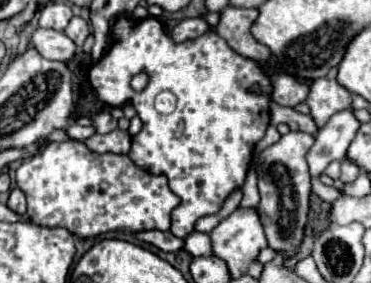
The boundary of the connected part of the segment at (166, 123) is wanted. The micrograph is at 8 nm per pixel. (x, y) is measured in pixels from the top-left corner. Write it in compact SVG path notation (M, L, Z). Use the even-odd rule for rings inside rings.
M119 16L113 24L111 46L103 54L103 58L89 70L89 82L105 104L111 104L111 96L127 96L127 100L135 106L143 128L139 134L133 136L129 158L137 166L151 170L153 174L165 174L169 178L171 192L181 198L181 204L173 210L171 222L171 232L177 238L185 238L187 234L191 234L199 218L217 214L225 198L233 190L243 186L247 170L251 166L255 144L265 136L265 130L269 126L269 104L273 86L269 74L255 60L243 58L241 54L231 50L231 46L213 30L207 30L193 40L173 42L173 38L165 32L163 24L153 16L139 22L131 16ZM141 72L149 76L149 84L145 86L145 90L135 92L129 82L135 74ZM251 86L259 86L259 92L253 92ZM163 90L169 90L177 96L177 108L167 116L159 114L153 108L155 96Z

